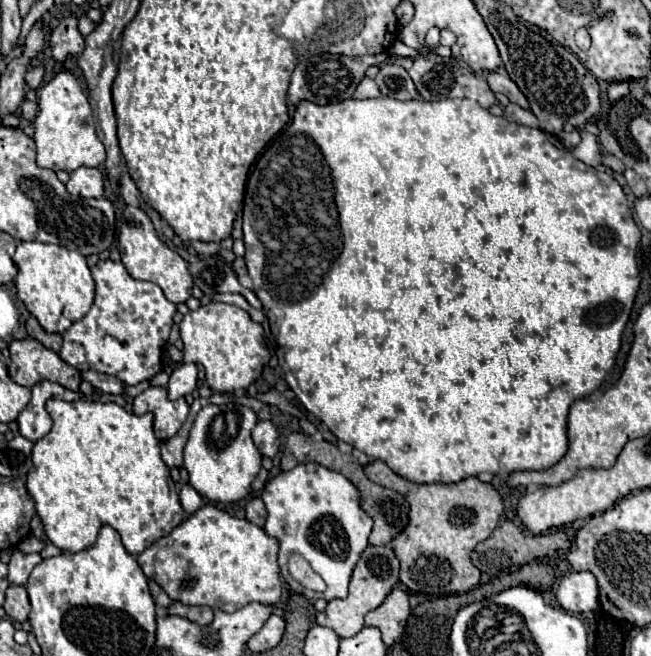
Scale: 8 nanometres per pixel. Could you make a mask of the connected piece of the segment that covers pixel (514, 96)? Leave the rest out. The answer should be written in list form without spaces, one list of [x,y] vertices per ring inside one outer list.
[[[495,70],[495,72],[489,72],[487,76],[485,76],[485,80],[487,80],[487,84],[489,84],[489,88],[497,94],[497,92],[501,92],[501,94],[505,94],[511,102],[515,102],[515,104],[519,104],[519,106],[523,106],[523,108],[529,108],[527,104],[527,100],[525,100],[525,96],[521,94],[521,90],[515,86],[515,82],[507,76],[507,72],[501,72],[501,70]]]

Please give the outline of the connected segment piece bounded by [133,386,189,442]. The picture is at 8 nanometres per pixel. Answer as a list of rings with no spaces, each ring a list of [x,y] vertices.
[[[149,386],[133,400],[133,412],[139,416],[151,412],[155,416],[155,436],[163,442],[177,434],[187,418],[189,404],[185,398],[171,402],[167,398],[167,388],[163,386]]]

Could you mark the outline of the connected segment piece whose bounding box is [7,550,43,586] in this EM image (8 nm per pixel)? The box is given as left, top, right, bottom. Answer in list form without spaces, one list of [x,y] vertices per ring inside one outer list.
[[[15,550],[13,556],[11,556],[11,562],[9,562],[9,582],[11,584],[27,584],[29,580],[29,574],[31,570],[41,562],[43,558],[39,554],[25,554],[25,552],[19,552]]]

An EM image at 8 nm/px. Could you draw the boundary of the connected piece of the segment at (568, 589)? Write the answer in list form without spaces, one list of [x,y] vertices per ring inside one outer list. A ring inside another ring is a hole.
[[[591,572],[567,574],[557,590],[557,602],[567,612],[593,612],[599,608],[599,586]]]

